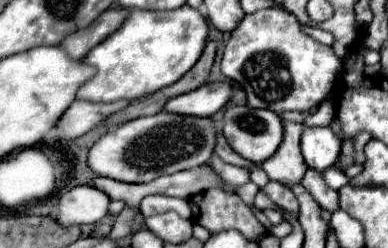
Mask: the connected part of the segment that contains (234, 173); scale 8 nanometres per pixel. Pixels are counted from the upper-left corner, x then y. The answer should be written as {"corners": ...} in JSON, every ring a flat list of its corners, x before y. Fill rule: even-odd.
{"corners":[[216,153,208,159,206,163,210,169,214,169,214,173,218,173,218,177,224,177,224,181,232,181,232,185,246,185,250,181,250,171,244,167,234,167,228,165,224,161,220,161,216,157]]}

